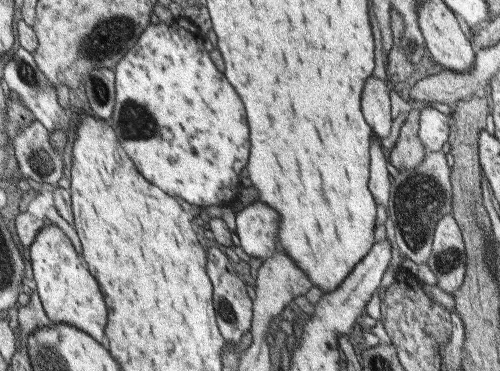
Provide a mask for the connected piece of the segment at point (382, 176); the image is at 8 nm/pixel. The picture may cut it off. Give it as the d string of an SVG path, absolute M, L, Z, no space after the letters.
M379 138L370 140L369 156L370 158L370 178L368 178L368 190L376 204L387 206L388 190L390 190L390 176L386 171L386 153L380 148Z

